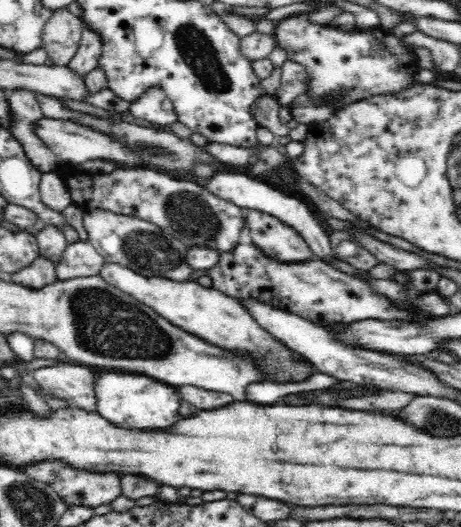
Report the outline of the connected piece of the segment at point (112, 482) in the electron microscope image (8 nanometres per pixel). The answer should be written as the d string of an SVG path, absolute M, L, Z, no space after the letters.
M47 461L41 465L35 465L33 469L25 469L25 473L37 481L45 481L70 506L99 507L110 504L111 501L121 496L121 485L119 477L113 473L107 475L95 475L95 473L85 473L81 469L73 469L69 465L61 465L57 461Z

